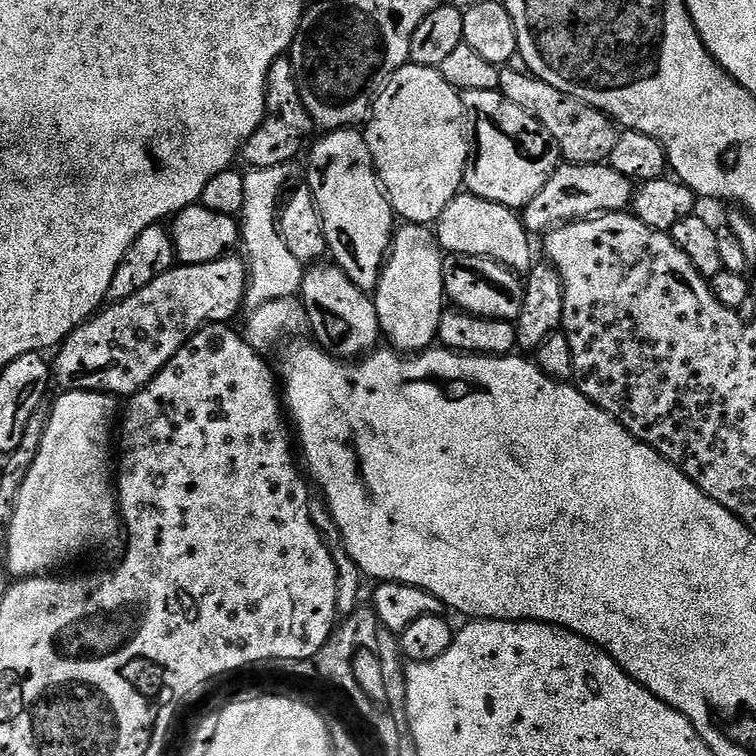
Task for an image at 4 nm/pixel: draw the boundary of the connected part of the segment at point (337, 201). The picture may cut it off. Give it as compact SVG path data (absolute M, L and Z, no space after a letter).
M338 128L325 131L321 136L324 137L311 145L312 153L311 148L307 153L306 187L316 200L316 209L324 223L331 259L354 286L372 294L380 281L398 220L372 164L364 132L356 128Z

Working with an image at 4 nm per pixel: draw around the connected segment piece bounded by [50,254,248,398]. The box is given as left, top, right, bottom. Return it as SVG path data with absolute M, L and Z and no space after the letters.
M229 254L214 262L174 266L162 278L154 278L150 286L138 290L138 294L109 303L91 320L85 320L55 349L56 361L53 359L50 364L55 387L60 392L107 392L117 398L141 392L196 332L210 324L228 324L242 312L248 289L248 266L237 256Z

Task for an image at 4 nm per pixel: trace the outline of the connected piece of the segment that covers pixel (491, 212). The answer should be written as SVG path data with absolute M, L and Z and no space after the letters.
M471 194L455 196L450 206L442 210L434 231L445 253L453 256L485 256L497 260L517 274L526 274L532 269L533 237L525 228L523 219L513 209L498 202L483 200Z

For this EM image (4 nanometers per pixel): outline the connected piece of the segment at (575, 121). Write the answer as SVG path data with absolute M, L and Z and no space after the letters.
M504 66L500 68L500 87L498 91L514 106L526 110L556 140L560 155L570 164L602 164L607 161L614 150L614 142L618 135L617 125L594 106L566 94L562 90L554 90L550 82L542 82L538 77L521 70L519 67Z

